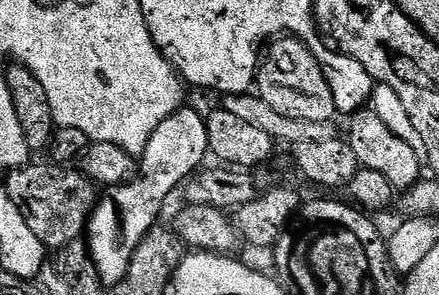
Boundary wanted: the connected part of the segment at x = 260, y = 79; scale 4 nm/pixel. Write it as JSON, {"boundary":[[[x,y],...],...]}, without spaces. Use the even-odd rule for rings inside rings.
{"boundary":[[[280,36],[266,47],[257,71],[257,94],[273,112],[293,120],[331,122],[337,114],[321,64],[305,43],[290,36]]]}

